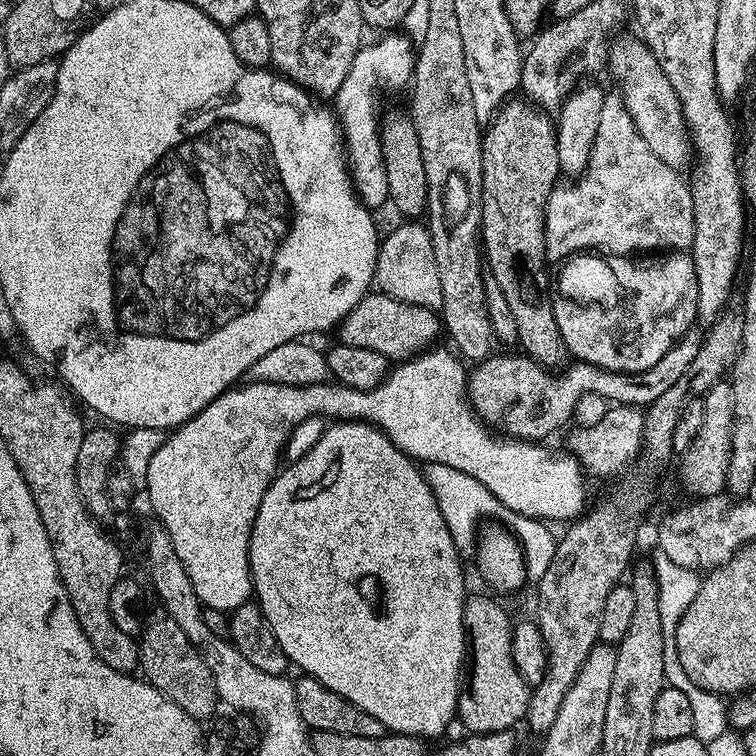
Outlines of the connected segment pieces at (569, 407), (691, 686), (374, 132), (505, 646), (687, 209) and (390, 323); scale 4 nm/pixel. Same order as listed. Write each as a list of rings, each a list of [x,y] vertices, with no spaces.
[[[699,327],[689,328],[674,347],[666,350],[666,354],[662,354],[662,358],[658,358],[658,362],[645,372],[611,372],[593,364],[572,362],[559,374],[553,374],[529,356],[493,354],[468,372],[468,403],[476,415],[497,433],[514,440],[544,442],[551,432],[558,431],[567,420],[573,419],[574,406],[584,392],[598,394],[613,405],[647,406],[654,403],[661,394],[670,390],[670,386],[674,386],[674,382],[678,382],[678,378],[682,378],[682,374],[686,374],[690,362],[694,362],[698,354],[701,339]]]
[[[658,549],[654,551],[654,560],[650,562],[650,567],[655,574],[656,586],[659,590],[659,622],[662,624],[662,666],[665,685],[672,689],[681,691],[682,694],[689,701],[690,710],[693,712],[693,727],[692,736],[698,738],[703,744],[709,744],[713,740],[722,736],[724,732],[729,729],[727,705],[723,704],[723,697],[715,692],[706,691],[704,688],[698,686],[696,683],[691,682],[690,678],[686,675],[686,670],[682,668],[682,662],[679,661],[678,648],[677,648],[677,621],[680,620],[682,614],[689,608],[690,602],[697,597],[698,590],[701,588],[701,575],[692,571],[689,568],[684,568],[675,565],[670,561],[670,558],[665,556],[665,552]]]
[[[396,34],[381,35],[384,36],[381,40],[376,40],[373,44],[368,42],[360,47],[350,74],[346,74],[334,97],[334,111],[342,129],[352,186],[356,189],[359,200],[369,210],[376,210],[389,203],[381,140],[382,120],[376,117],[376,95],[380,88],[389,88],[392,92],[399,88],[407,89],[412,83],[412,72],[416,69],[416,48],[413,41],[403,34],[392,35]]]
[[[469,595],[464,602],[466,659],[462,665],[456,716],[472,734],[515,729],[515,724],[519,720],[521,723],[528,714],[530,686],[518,674],[512,658],[514,620],[508,617],[495,595],[487,595]]]
[[[619,94],[605,95],[602,102],[602,118],[598,121],[598,134],[594,134],[594,150],[590,152],[590,162],[586,166],[586,170],[571,182],[557,183],[544,207],[545,257],[549,261],[556,260],[555,262],[563,262],[569,256],[577,254],[632,256],[633,254],[656,254],[661,250],[691,249],[694,242],[694,202],[692,201],[692,189],[689,181],[685,177],[683,180],[680,176],[683,175],[677,169],[666,166],[666,162],[662,162],[662,158],[658,158],[658,154],[654,154],[648,149],[646,138],[642,138],[642,134],[638,134],[638,126],[634,126],[634,118],[630,118],[630,110],[624,108],[624,99]]]
[[[372,290],[340,321],[339,332],[339,343],[366,346],[366,350],[378,350],[378,354],[385,356],[389,362],[403,362],[431,349],[437,343],[436,335],[441,335],[442,320],[433,309],[398,302],[379,290]]]

